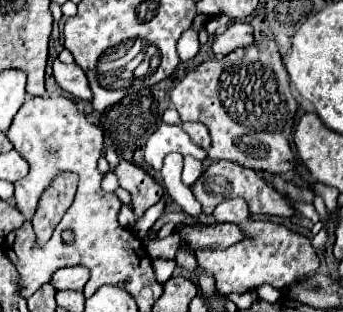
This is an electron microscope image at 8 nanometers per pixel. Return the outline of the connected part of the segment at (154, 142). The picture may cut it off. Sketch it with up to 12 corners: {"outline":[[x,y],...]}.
{"outline":[[163,123],[145,145],[145,161],[160,172],[165,155],[207,153],[179,125]]}

